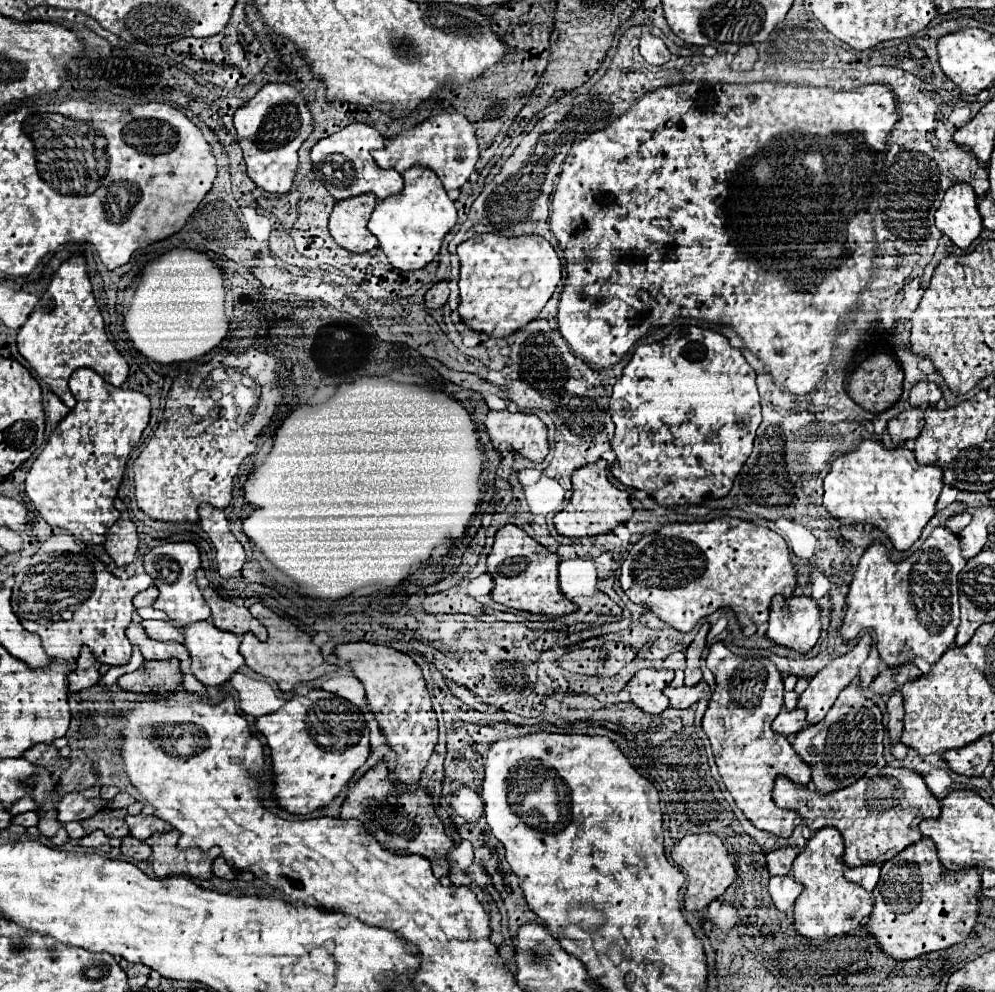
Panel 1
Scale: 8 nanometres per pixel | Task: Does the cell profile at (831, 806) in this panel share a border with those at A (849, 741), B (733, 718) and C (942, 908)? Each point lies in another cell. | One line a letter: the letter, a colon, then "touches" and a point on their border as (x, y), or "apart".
A: touches (841, 789)
B: touches (789, 781)
C: touches (900, 851)

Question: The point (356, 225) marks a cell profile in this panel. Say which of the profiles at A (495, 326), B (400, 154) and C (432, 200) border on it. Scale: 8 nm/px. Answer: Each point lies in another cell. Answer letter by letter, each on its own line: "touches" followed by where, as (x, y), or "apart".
A: apart
B: apart
C: touches (368, 227)

